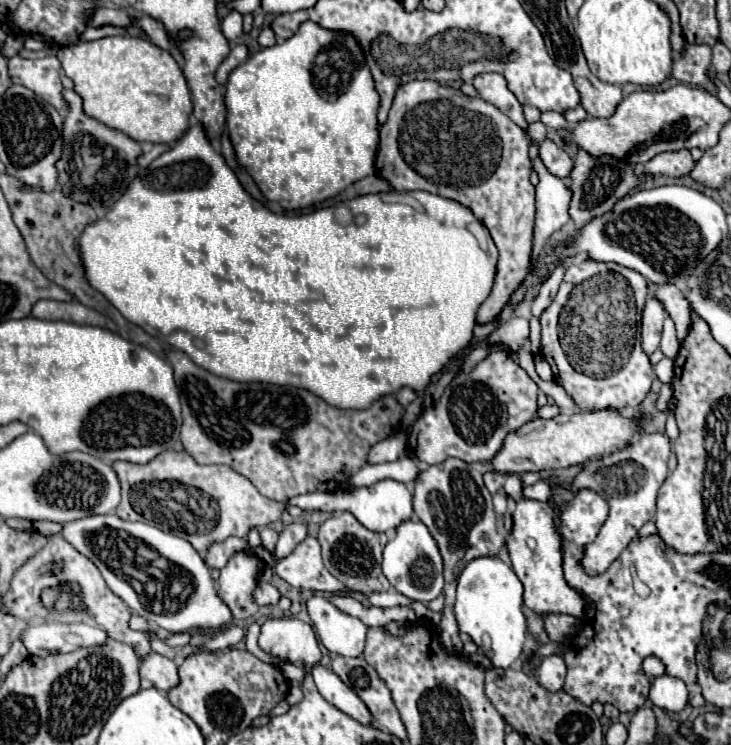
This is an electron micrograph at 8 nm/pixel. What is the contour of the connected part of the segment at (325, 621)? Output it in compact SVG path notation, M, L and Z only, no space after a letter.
M314 595L308 601L308 613L320 637L320 643L330 653L344 657L362 655L368 627L358 617L340 611L322 595Z

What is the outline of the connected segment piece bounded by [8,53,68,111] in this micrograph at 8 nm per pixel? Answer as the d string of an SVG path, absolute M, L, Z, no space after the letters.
M16 53L8 61L8 73L12 83L32 89L58 111L68 111L68 103L62 93L64 87L60 81L62 65L56 55L48 55L44 59L24 59L20 53Z

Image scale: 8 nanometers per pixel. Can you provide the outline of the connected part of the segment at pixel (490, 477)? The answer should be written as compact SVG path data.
M488 471L488 473L484 475L484 483L486 483L486 487L490 489L490 493L496 493L496 491L504 485L504 475Z

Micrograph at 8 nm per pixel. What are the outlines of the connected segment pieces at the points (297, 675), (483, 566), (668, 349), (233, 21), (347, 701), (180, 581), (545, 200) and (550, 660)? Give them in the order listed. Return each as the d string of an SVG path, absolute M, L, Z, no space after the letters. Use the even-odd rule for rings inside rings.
M282 663L280 669L282 669L284 677L290 681L290 685L300 685L300 683L302 683L302 679L304 679L304 669L300 669L300 667L292 665L292 663Z
M480 557L476 561L470 561L458 577L458 591L454 603L458 629L472 637L478 649L494 663L494 667L508 669L522 655L528 631L522 605L522 583L516 573L500 559Z
M666 317L664 321L664 331L662 331L662 345L660 345L664 357L668 359L674 359L678 349L680 349L680 341L676 339L676 329L674 329L674 323L670 317Z
M230 11L224 19L222 19L222 33L228 41L236 39L242 35L242 15L238 11Z
M316 665L312 669L312 677L314 677L314 683L316 683L318 691L334 707L338 707L340 711L344 711L346 715L350 715L354 721L358 721L362 725L368 725L368 727L374 725L372 713L368 711L368 707L364 705L364 701L350 687L346 687L334 671Z
M90 515L86 519L70 521L62 525L60 535L84 557L88 557L102 573L108 589L116 593L134 613L146 617L146 621L156 623L158 627L170 631L170 633L182 633L194 627L226 627L232 619L230 609L220 601L216 595L210 571L202 557L188 545L188 541L164 533L152 525L146 523L134 523L124 521L118 515ZM146 545L152 551L158 553L158 557L170 561L174 565L172 575L164 573L160 569L152 569L150 561L142 561L142 565L136 561L140 547ZM124 567L134 567L138 571L144 571L148 581L140 581L138 577L132 577L126 573ZM158 575L158 577L156 577ZM152 585L152 587L150 587ZM156 591L156 593L152 593Z
M530 145L530 159L540 177L540 183L536 185L536 225L534 225L534 249L532 249L532 261L534 261L536 253L544 249L548 237L562 225L572 221L568 213L572 201L572 189L562 179L552 177L544 169L542 161L538 159L536 145Z
M548 655L542 657L540 665L534 667L532 675L536 677L538 685L548 689L548 691L560 691L564 685L564 677L566 677L566 665L564 659L560 655Z

